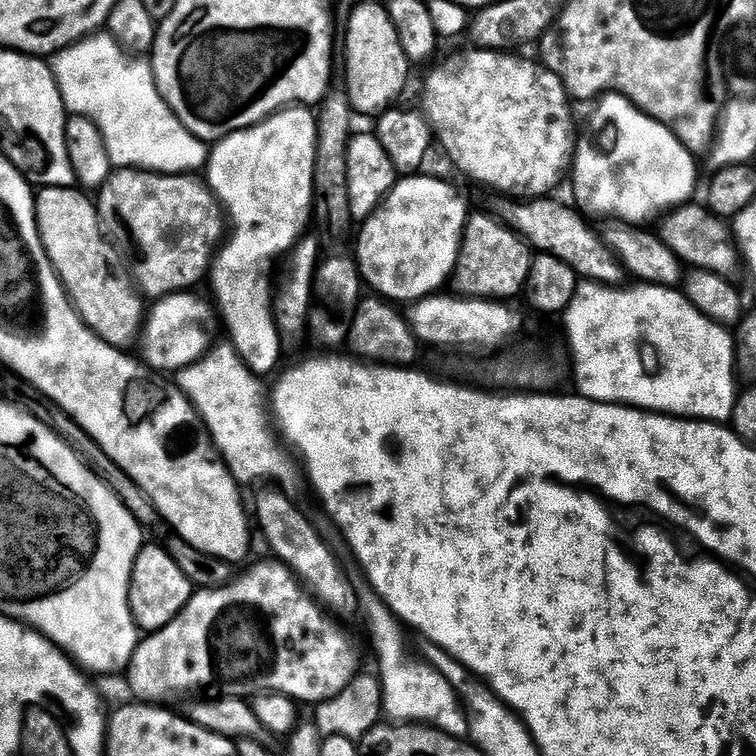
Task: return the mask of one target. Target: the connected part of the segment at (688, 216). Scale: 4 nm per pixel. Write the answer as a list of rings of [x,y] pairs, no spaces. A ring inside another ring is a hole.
[[[689,202],[681,204],[678,208],[673,208],[671,212],[663,217],[664,225],[658,228],[658,235],[663,240],[664,245],[676,255],[677,260],[685,265],[690,265],[693,269],[715,272],[725,278],[731,277],[731,272],[735,270],[736,263],[739,265],[742,260],[738,245],[734,239],[734,232],[728,228],[723,219],[715,212],[709,210],[703,203]]]

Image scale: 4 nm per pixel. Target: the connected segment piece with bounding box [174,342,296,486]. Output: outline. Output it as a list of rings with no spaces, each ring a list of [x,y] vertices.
[[[224,342],[221,348],[213,347],[201,360],[177,371],[174,382],[195,405],[212,436],[213,445],[220,451],[221,460],[241,485],[247,486],[251,480],[268,475],[281,480],[276,481],[281,485],[295,478],[296,468],[284,453],[281,437],[272,433],[274,424],[266,403],[266,388],[264,392],[260,385],[263,384],[261,377],[244,365],[231,343]]]

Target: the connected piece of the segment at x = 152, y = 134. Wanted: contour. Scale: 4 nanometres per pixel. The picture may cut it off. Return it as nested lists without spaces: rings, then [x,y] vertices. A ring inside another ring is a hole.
[[[107,32],[93,33],[56,52],[49,64],[65,109],[95,122],[113,167],[179,175],[207,165],[207,143],[190,134],[170,110],[157,90],[151,63],[126,51]]]

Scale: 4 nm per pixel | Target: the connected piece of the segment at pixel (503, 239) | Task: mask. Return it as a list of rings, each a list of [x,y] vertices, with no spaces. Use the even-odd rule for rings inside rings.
[[[469,215],[468,223],[464,225],[464,236],[460,239],[460,252],[457,254],[456,266],[450,277],[450,284],[461,297],[473,300],[495,300],[497,302],[511,301],[511,296],[519,297],[524,290],[524,282],[532,265],[533,253],[529,245],[517,236],[510,228],[504,227],[495,216]]]

